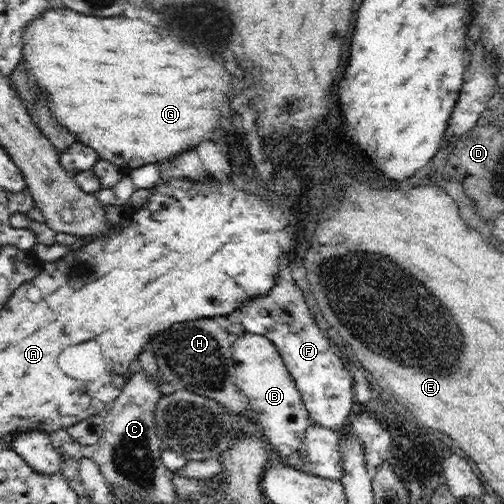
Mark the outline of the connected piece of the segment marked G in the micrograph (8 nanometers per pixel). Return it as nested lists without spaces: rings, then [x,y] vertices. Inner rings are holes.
[[[67,7],[56,8],[56,10],[49,8],[45,12],[38,14],[36,18],[33,18],[25,28],[23,32],[23,48],[24,66],[28,70],[28,76],[32,76],[36,86],[38,86],[38,90],[42,90],[48,96],[48,104],[50,104],[50,110],[56,116],[56,120],[74,133],[81,144],[94,149],[99,159],[107,160],[118,168],[126,166],[126,168],[134,169],[145,164],[154,164],[154,162],[170,158],[170,156],[174,156],[178,152],[184,152],[186,148],[198,146],[204,138],[208,138],[210,128],[214,128],[218,124],[218,116],[220,116],[218,104],[224,98],[228,102],[228,98],[234,92],[232,76],[228,74],[228,70],[224,68],[222,62],[214,60],[212,56],[202,56],[200,58],[200,52],[194,46],[190,46],[190,44],[184,46],[180,36],[166,34],[164,28],[160,30],[160,36],[158,36],[158,28],[144,32],[144,22],[138,20],[138,18],[136,20],[130,20],[130,18],[124,18],[124,16],[96,18],[96,16],[80,14]]]

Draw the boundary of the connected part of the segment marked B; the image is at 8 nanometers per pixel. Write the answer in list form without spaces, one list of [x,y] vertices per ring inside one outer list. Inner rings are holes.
[[[246,330],[236,338],[233,345],[235,384],[248,397],[251,410],[257,415],[257,425],[273,450],[287,458],[298,451],[303,443],[310,422],[308,410],[272,340]]]

